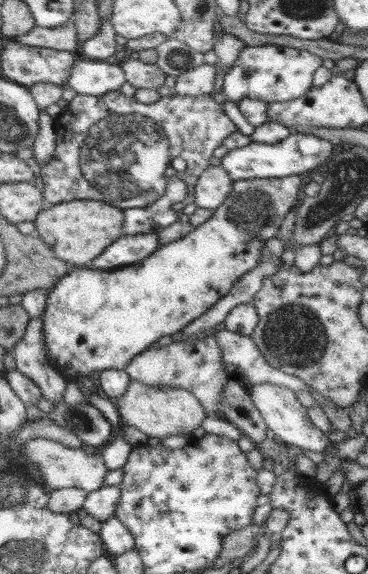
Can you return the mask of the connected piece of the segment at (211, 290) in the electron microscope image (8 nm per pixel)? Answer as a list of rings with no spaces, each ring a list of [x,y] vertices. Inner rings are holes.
[[[286,174],[283,178],[261,178],[261,179],[247,179],[236,180],[233,182],[233,188],[227,195],[227,198],[223,201],[221,206],[214,209],[213,216],[193,228],[183,238],[168,242],[167,244],[161,244],[151,256],[138,261],[137,263],[131,263],[117,269],[103,270],[78,267],[67,272],[65,276],[62,276],[57,280],[57,284],[49,290],[46,298],[45,310],[41,316],[43,320],[43,338],[44,354],[46,360],[64,377],[69,381],[78,382],[80,376],[88,376],[92,372],[102,372],[108,369],[124,370],[129,365],[129,362],[135,357],[148,350],[157,342],[161,336],[179,336],[179,333],[185,326],[187,326],[192,320],[199,318],[203,315],[213,303],[217,303],[219,297],[225,296],[226,292],[233,287],[233,283],[243,275],[243,273],[251,270],[251,268],[257,265],[259,261],[259,255],[261,255],[261,249],[263,249],[264,242],[268,238],[277,237],[279,233],[279,227],[283,218],[291,210],[297,207],[299,203],[299,190],[303,186],[303,182],[307,180],[306,175],[291,175]]]

